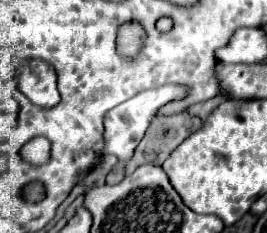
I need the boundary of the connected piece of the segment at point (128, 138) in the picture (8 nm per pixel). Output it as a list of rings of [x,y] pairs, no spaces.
[[[164,85],[164,87],[156,87],[156,89],[150,89],[150,91],[138,93],[136,97],[124,101],[120,107],[114,107],[104,119],[104,143],[106,143],[104,151],[106,151],[106,155],[116,155],[116,157],[120,157],[122,163],[126,159],[130,159],[136,145],[140,143],[142,135],[146,133],[150,121],[156,117],[156,113],[164,105],[168,105],[172,101],[180,101],[186,95],[188,95],[188,89],[182,87],[182,85]]]

